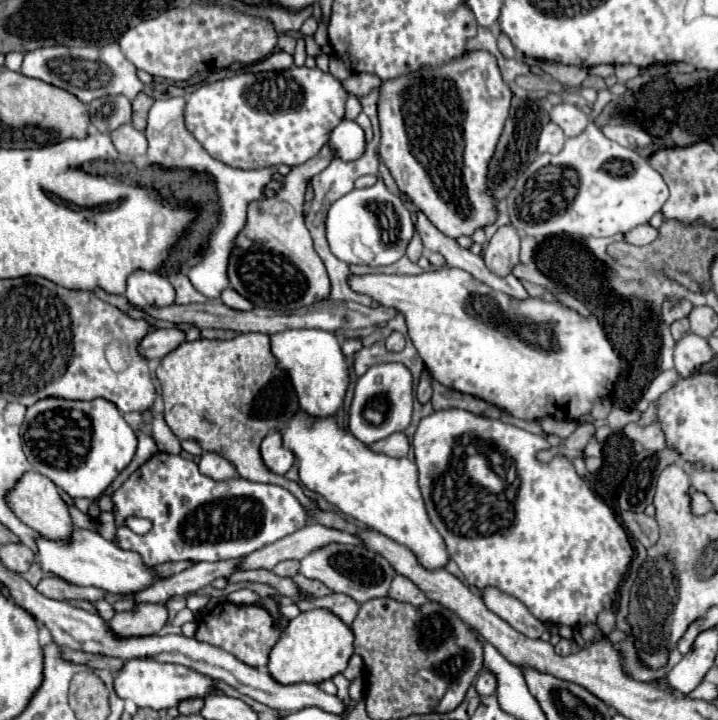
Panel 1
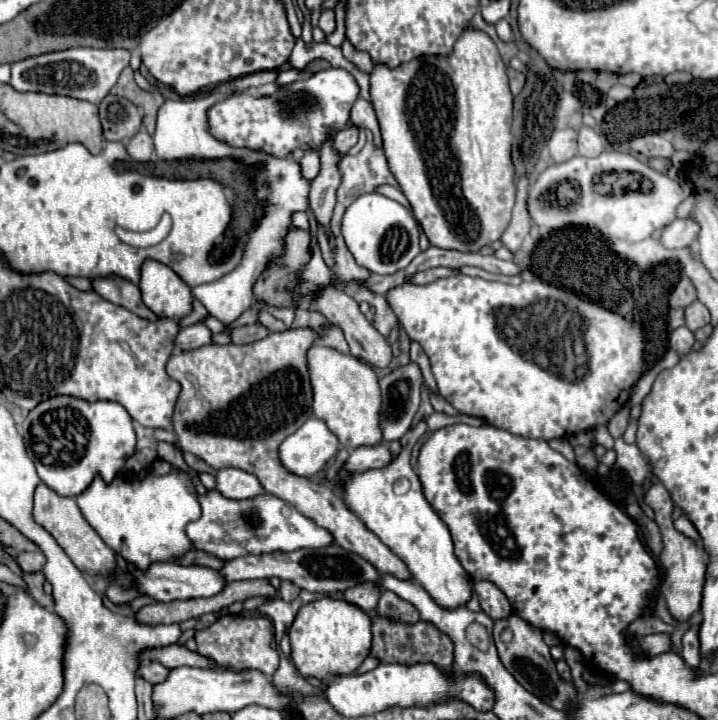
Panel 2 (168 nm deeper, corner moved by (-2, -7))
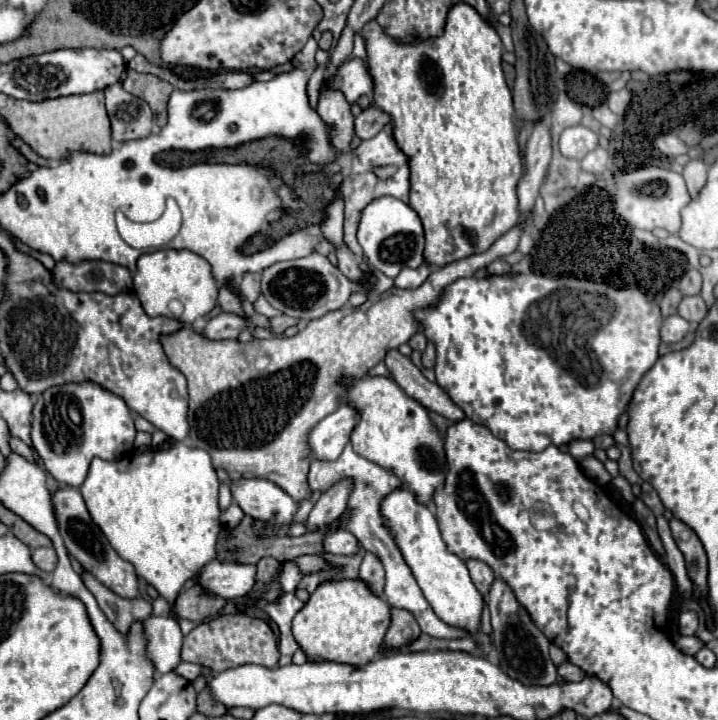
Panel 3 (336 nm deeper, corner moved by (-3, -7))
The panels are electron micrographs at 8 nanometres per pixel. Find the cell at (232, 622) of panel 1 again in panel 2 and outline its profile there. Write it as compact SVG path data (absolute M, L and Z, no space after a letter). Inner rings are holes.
M224 615L210 627L196 631L194 635L198 653L214 659L218 667L230 667L236 671L242 669L254 669L264 675L272 675L278 669L280 653L272 645L274 641L274 629L270 619L266 617L242 617L242 615Z

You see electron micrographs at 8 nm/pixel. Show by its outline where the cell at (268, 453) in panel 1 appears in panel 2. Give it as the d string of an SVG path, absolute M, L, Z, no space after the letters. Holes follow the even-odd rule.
M310 417L296 433L288 435L280 447L278 447L278 459L280 463L294 475L300 475L300 477L312 477L316 475L326 463L328 459L338 451L338 439L328 431L326 423L322 423L320 419L314 419Z

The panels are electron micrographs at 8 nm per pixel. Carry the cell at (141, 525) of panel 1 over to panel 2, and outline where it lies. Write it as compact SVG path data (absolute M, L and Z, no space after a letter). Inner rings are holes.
M184 471L128 481L116 477L110 485L104 485L104 481L96 477L94 483L76 497L76 503L102 541L138 569L146 569L154 561L184 555L192 547L184 527L200 517L200 503L194 495L192 479Z

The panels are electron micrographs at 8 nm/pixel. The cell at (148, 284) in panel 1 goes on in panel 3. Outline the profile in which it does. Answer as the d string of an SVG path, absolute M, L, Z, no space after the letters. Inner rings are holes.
M161 249L153 253L143 253L137 259L137 269L133 271L133 291L137 293L139 301L147 315L165 315L171 317L169 301L177 299L183 303L185 311L181 315L183 323L193 323L197 317L207 315L217 305L219 285L211 273L211 265L191 251L175 251L175 249Z

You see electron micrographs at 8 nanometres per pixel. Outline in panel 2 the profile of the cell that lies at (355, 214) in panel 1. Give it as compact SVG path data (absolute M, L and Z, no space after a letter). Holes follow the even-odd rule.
M378 193L360 195L342 217L342 237L348 251L354 255L360 267L366 267L370 273L390 275L406 267L414 255L418 255L418 225L414 217L398 201L392 201Z

